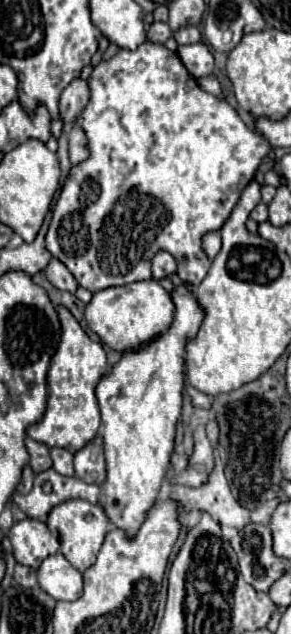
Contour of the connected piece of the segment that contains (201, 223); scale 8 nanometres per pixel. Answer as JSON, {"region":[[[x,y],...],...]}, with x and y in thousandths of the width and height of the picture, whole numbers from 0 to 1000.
{"region":[[[502,65],[467,80],[412,77],[385,93],[344,96],[302,121],[302,137],[309,137],[309,162],[296,166],[282,181],[261,188],[261,197],[282,200],[296,216],[302,216],[309,244],[296,254],[254,260],[227,279],[213,304],[192,317],[186,333],[179,333],[172,361],[158,368],[158,393],[241,424],[241,431],[254,434],[254,440],[268,443],[275,453],[289,453],[316,462],[364,456],[364,453],[405,453],[405,450],[440,450],[460,443],[515,440],[515,409],[550,393],[584,396],[612,409],[619,440],[680,453],[680,446],[708,437],[708,431],[722,424],[722,409],[694,396],[694,371],[715,364],[749,364],[763,358],[763,352],[790,342],[790,333],[818,320],[838,295],[873,282],[880,267],[893,263],[893,254],[921,244],[928,226],[914,226],[914,219],[900,213],[887,213],[880,207],[852,203],[838,197],[838,191],[818,185],[818,178],[784,166],[784,159],[749,156],[749,153],[708,147],[701,140],[687,140],[674,125],[639,112],[619,90],[550,68]]]}

